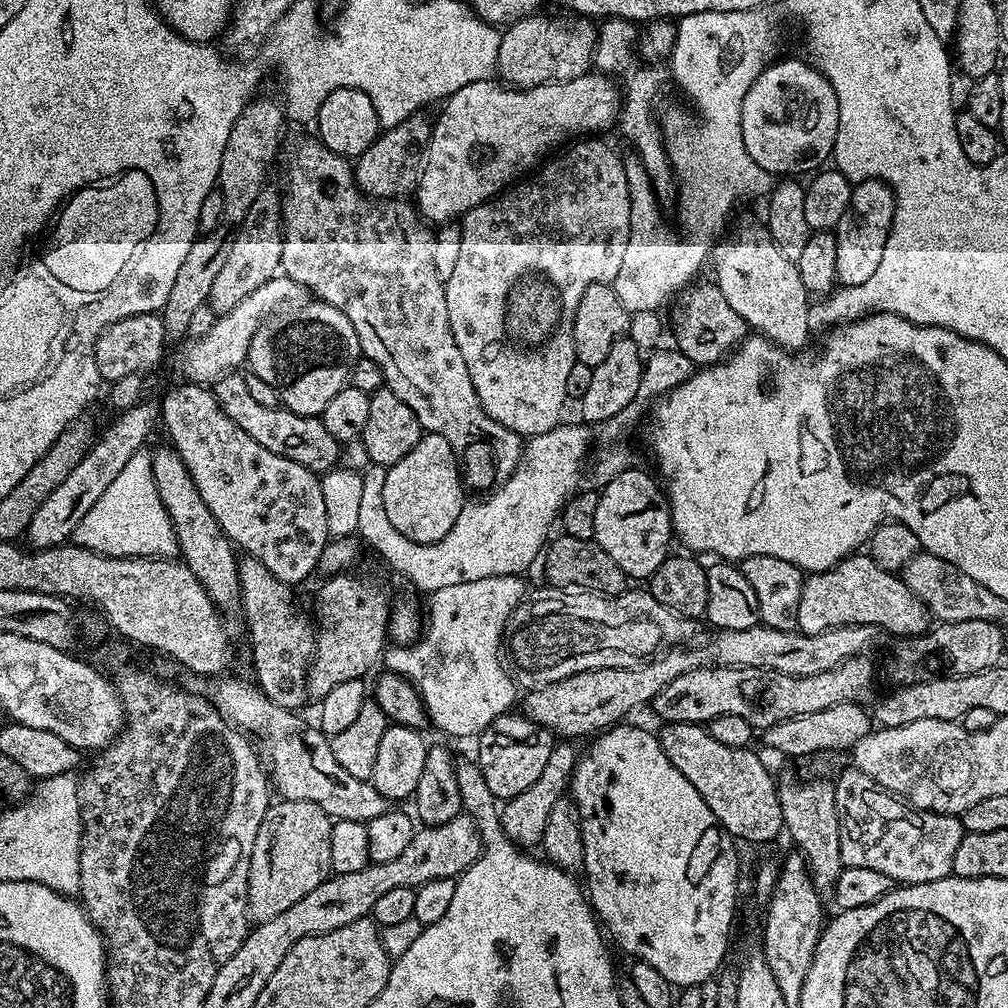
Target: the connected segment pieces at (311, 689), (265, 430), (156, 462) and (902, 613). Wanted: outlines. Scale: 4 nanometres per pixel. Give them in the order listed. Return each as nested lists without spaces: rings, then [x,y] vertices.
[[[337,574],[327,577],[316,596],[316,612],[320,615],[320,628],[315,633],[316,649],[312,655],[312,665],[308,668],[308,695],[312,698],[323,698],[334,690],[338,682],[364,680],[367,672],[375,664],[381,663],[389,643],[388,617],[392,615],[393,597],[388,597],[388,588],[380,580],[363,580],[352,574]]]
[[[229,374],[221,380],[217,380],[214,391],[216,400],[222,406],[224,413],[238,426],[242,426],[242,430],[246,430],[246,434],[250,434],[250,438],[254,438],[254,442],[262,442],[262,446],[266,446],[266,450],[274,450],[274,454],[282,454],[282,458],[290,458],[294,462],[298,462],[298,466],[306,466],[311,472],[317,474],[331,472],[341,463],[342,445],[334,438],[334,434],[327,432],[326,426],[321,422],[319,416],[299,416],[283,406],[262,406],[262,402],[257,402],[251,396],[244,376],[240,374]]]
[[[175,447],[160,448],[152,456],[152,473],[166,510],[172,518],[176,530],[178,552],[182,562],[202,582],[210,598],[221,613],[229,614],[241,607],[240,603],[240,560],[232,539],[218,526],[218,518],[210,514],[210,506],[202,500],[198,486],[190,470],[186,468]]]
[[[867,554],[847,556],[825,572],[805,575],[797,614],[796,628],[806,634],[822,634],[841,624],[867,624],[899,638],[921,636],[930,628],[926,602],[897,573],[882,570]]]

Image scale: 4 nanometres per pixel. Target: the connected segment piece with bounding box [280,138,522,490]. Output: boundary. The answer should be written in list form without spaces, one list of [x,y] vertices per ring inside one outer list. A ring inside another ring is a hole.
[[[311,139],[293,150],[292,157],[288,160],[288,181],[282,184],[284,245],[282,246],[280,267],[283,275],[300,283],[313,297],[342,310],[342,314],[346,314],[346,318],[350,318],[350,326],[354,326],[354,330],[358,334],[361,353],[369,356],[374,362],[378,362],[378,366],[384,375],[386,387],[394,394],[398,394],[398,398],[402,398],[402,402],[406,402],[406,406],[410,406],[410,410],[414,410],[424,432],[442,434],[442,438],[446,438],[446,442],[450,442],[450,446],[456,451],[456,461],[460,464],[461,481],[469,489],[486,488],[484,490],[492,490],[502,485],[505,480],[511,478],[512,472],[515,472],[519,467],[522,461],[522,452],[519,447],[518,449],[508,448],[511,446],[512,440],[514,441],[513,432],[506,426],[502,426],[502,422],[494,422],[494,418],[490,418],[490,414],[486,414],[486,410],[482,410],[482,406],[478,402],[478,394],[474,390],[474,382],[470,382],[468,363],[462,358],[462,350],[458,350],[458,342],[454,342],[454,334],[450,326],[450,314],[446,310],[444,281],[438,278],[438,270],[434,266],[433,229],[425,223],[419,211],[407,199],[365,196],[356,184],[353,161],[347,156],[339,156],[334,150],[330,150],[325,144],[321,144],[319,139]]]

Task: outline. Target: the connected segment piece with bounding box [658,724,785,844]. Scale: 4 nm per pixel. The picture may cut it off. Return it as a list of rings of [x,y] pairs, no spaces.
[[[664,724],[661,729],[658,735],[666,758],[702,794],[716,822],[733,838],[748,844],[764,844],[785,831],[778,780],[768,773],[751,747],[722,746],[702,724]]]

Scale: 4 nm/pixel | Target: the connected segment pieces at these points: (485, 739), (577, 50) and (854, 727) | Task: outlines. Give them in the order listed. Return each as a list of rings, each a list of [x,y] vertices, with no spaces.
[[[523,714],[512,715],[499,716],[485,732],[480,733],[480,749],[476,752],[476,758],[474,757],[486,786],[500,802],[522,794],[522,790],[530,790],[530,786],[538,782],[554,743],[552,733],[547,732],[541,724],[534,723]]]
[[[544,15],[516,20],[501,31],[496,70],[503,83],[513,88],[533,88],[538,84],[573,80],[593,67],[597,37],[593,28],[586,25],[589,23],[567,24]]]
[[[842,702],[838,706],[829,706],[826,710],[818,710],[815,714],[802,714],[798,718],[790,718],[778,722],[774,726],[763,729],[764,744],[781,752],[784,756],[816,756],[819,752],[832,750],[850,750],[870,731],[870,712],[860,702]]]

